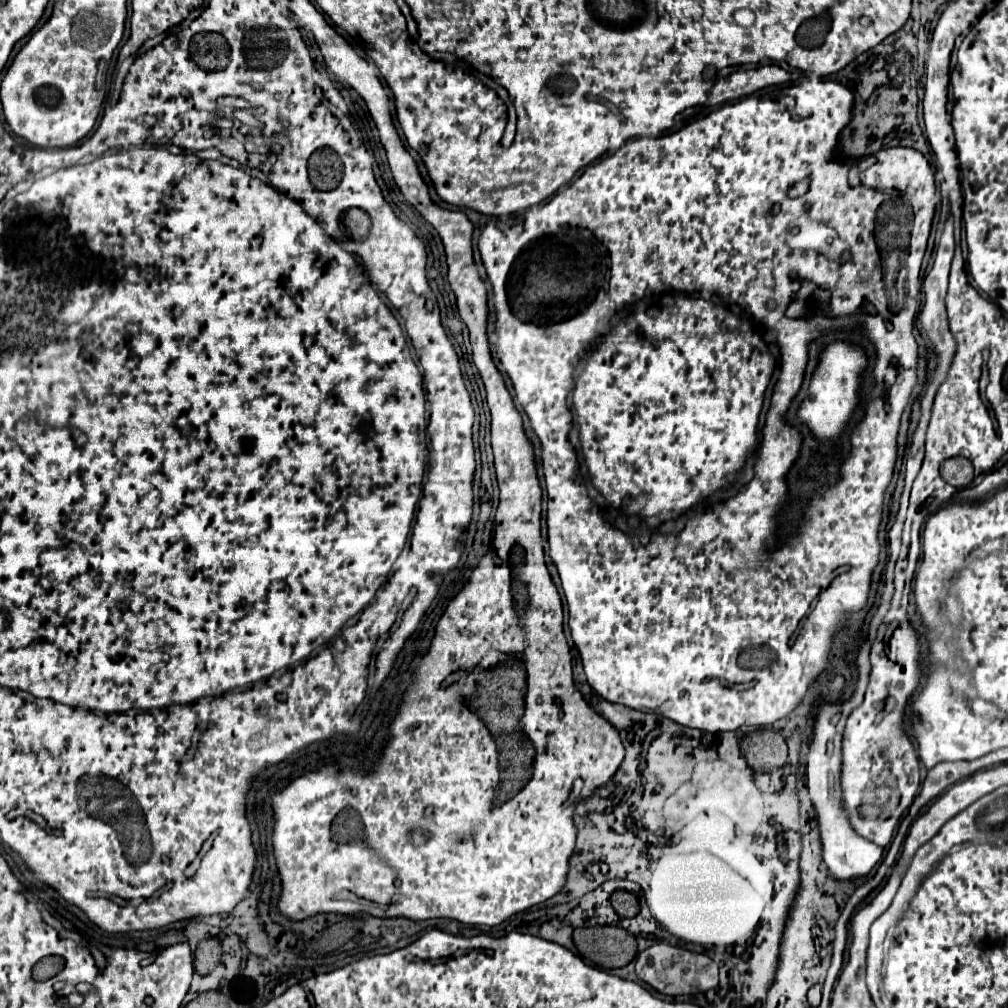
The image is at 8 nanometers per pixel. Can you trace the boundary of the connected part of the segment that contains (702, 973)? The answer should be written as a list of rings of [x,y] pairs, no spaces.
[[[660,942],[660,944],[654,944],[646,950],[642,950],[636,956],[636,976],[642,982],[646,982],[648,986],[652,986],[658,992],[668,994],[668,996],[698,994],[698,992],[706,992],[706,990],[716,986],[716,982],[718,982],[718,964],[712,958],[704,956],[704,954],[696,954],[696,952]]]

